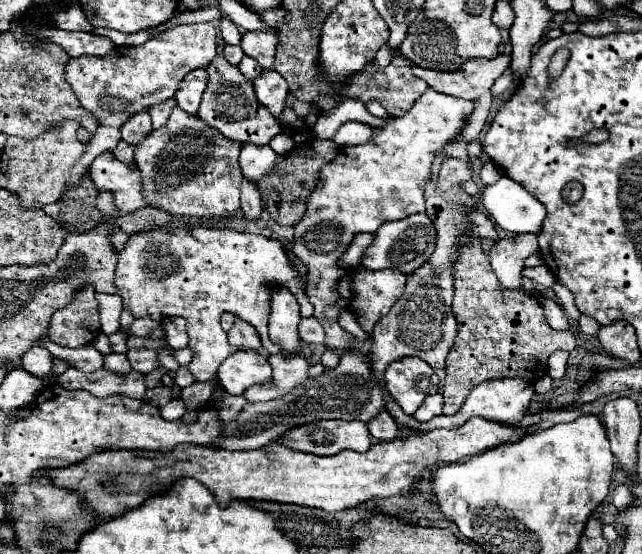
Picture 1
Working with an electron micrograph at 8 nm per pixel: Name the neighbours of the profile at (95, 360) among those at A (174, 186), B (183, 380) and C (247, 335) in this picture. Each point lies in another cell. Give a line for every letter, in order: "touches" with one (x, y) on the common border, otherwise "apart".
A: apart
B: apart
C: apart

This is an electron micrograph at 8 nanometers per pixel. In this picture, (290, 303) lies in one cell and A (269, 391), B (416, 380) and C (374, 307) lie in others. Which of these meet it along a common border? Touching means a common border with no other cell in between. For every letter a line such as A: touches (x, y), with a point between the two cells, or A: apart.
A: touches (288, 354)
B: apart
C: apart

